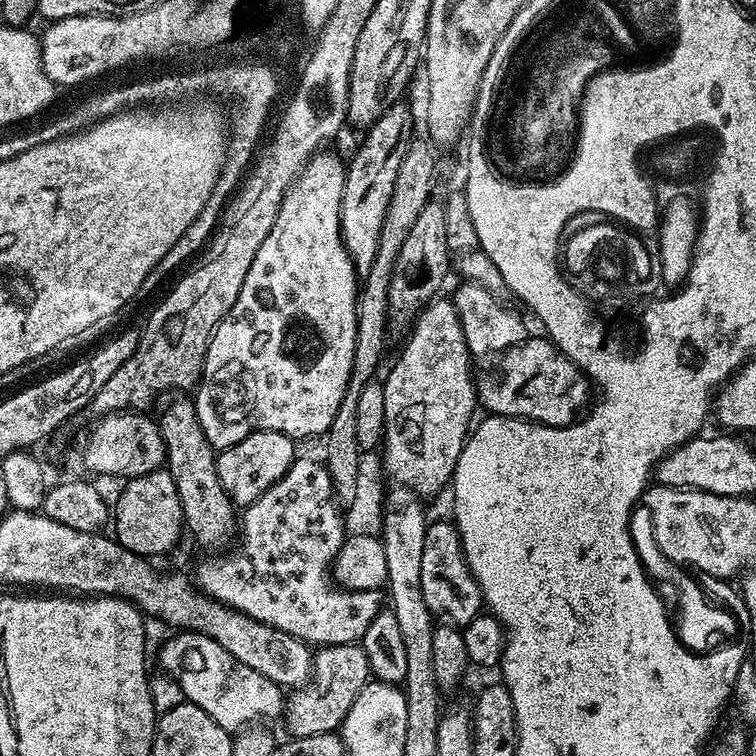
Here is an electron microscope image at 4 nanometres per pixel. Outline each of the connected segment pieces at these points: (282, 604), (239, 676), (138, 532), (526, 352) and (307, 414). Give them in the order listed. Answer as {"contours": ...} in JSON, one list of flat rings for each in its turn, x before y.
{"contours":[[[298,458,290,466,290,470,286,470,286,474,282,474,282,478,278,478,278,482,274,482,274,486,270,486,270,490,266,490,260,495,253,504,247,505,243,509,243,514,238,520,238,542,240,545,233,550,229,556,226,554,212,554,209,560,204,560,196,568,196,576,194,575,194,583,204,595,209,596,211,600,217,600,218,603,233,608,236,612,246,614,250,618,254,618,258,622,262,622,266,626,274,626,278,630,286,630,286,634,298,637,309,646,323,646,326,644,354,644,363,641,366,634,366,626,370,626,370,622,374,622,374,618,382,611,380,604,381,593,375,592,350,592,346,588,330,585,330,552,328,556,328,520,336,520,342,511,341,505,337,503,336,496,332,491,331,474,325,468,325,465,318,459,304,460]],[[177,631,164,644,160,652,163,675,174,678,182,686,184,699,198,706,229,732,235,734,245,726,251,725,259,716,272,720,286,708,286,696,279,684,270,682,258,670,238,662,230,650,218,646,214,638,201,632]],[[158,471,145,476,133,476,125,484,128,485,121,490,116,504,114,500,115,539,126,550,145,558,153,558,152,556,170,551,179,542,180,532,185,527,174,481,168,474]],[[526,338,521,344,509,348,499,357,500,365,497,366,496,372,476,380,478,404,485,413,494,416,517,416,519,420,531,420,548,428,566,428,585,411,589,403,590,381,574,361,566,358,556,349,556,345,551,340,539,339]],[[328,151,313,156,286,190,278,218,254,254,234,306,208,343,194,403,198,422,214,446,229,448,256,431,280,431,296,442,307,436,323,437,348,392,355,354,358,277,340,233,346,164]]]}

